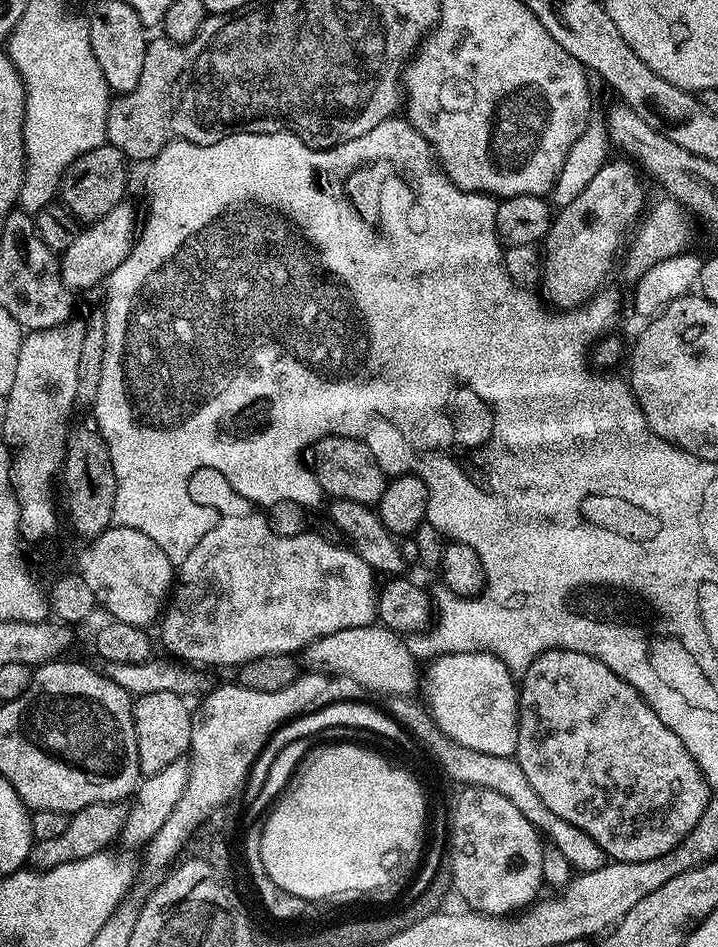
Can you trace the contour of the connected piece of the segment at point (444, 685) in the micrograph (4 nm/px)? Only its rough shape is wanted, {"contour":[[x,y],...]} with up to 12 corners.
{"contour":[[445,652],[424,680],[442,734],[515,757],[518,684],[489,652]]}

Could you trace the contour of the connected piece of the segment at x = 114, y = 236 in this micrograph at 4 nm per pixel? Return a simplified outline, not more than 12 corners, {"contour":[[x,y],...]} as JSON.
{"contour":[[128,202],[81,227],[59,257],[73,290],[103,285],[130,254]]}

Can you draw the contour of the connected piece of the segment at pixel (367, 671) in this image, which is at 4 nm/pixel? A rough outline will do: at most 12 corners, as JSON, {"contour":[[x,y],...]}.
{"contour":[[373,622],[311,640],[303,671],[408,694],[414,657]]}

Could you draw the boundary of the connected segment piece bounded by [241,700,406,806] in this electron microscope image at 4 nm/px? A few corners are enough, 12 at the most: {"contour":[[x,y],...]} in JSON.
{"contour":[[334,702],[277,728],[249,768],[242,800],[251,806],[285,746],[343,728],[400,742],[406,730],[366,702]]}

